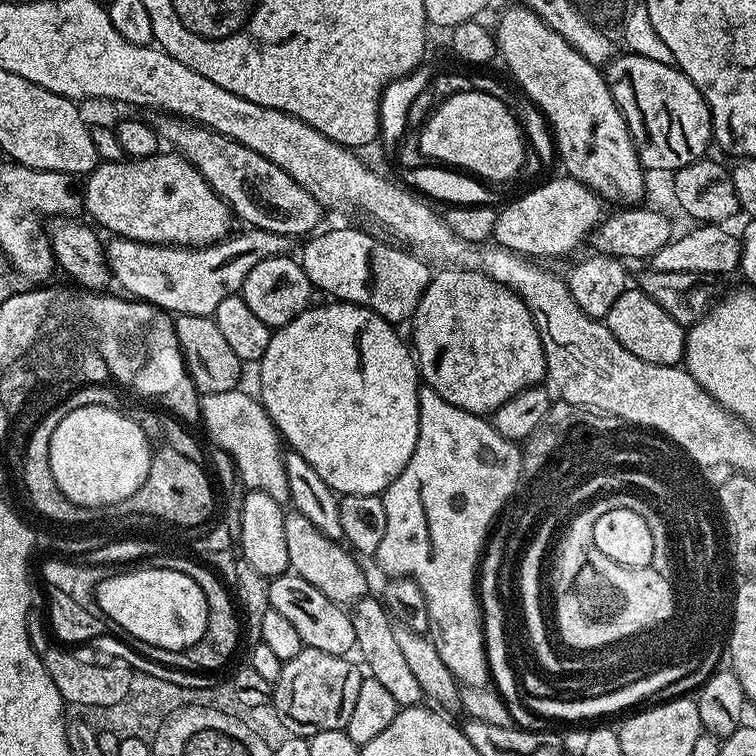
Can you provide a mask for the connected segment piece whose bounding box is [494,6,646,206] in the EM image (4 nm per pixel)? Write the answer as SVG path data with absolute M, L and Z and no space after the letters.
M527 6L506 9L496 28L494 24L494 35L499 59L508 63L513 78L520 83L520 92L537 105L547 120L559 163L564 163L563 171L572 179L582 182L605 202L617 200L620 206L639 205L644 196L646 169L640 165L624 116L616 107L603 71L597 65L586 62L586 58L582 58L582 54L578 54L578 50L574 50L574 46L570 46L562 34L555 32L537 12Z

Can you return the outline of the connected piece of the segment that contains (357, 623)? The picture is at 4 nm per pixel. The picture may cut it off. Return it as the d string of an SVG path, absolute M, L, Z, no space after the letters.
M369 594L351 605L350 615L354 622L355 651L364 659L363 667L367 675L378 678L378 683L388 691L401 708L415 708L425 699L422 686L414 679L406 658L402 658L402 650L398 650L398 642L394 639L394 620L387 608L375 595Z

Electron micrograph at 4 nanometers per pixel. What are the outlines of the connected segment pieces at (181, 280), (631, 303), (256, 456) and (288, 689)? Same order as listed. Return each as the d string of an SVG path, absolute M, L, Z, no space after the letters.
M251 226L243 230L245 232L229 234L205 248L178 248L174 244L143 244L112 238L106 244L108 267L115 283L120 283L129 297L153 304L169 314L212 316L218 310L218 302L243 289L246 274L250 274L258 262L266 262L266 258L282 256L289 251L287 236Z
M629 287L628 291L618 298L618 302L610 306L606 323L610 334L614 334L614 338L622 342L622 346L626 346L626 350L630 350L634 358L642 358L642 362L670 366L679 365L683 361L685 328L678 322L674 322L674 318L670 318L670 314L666 314L666 310L662 310L662 306L658 306L654 298L641 292L639 287Z
M244 390L201 395L200 418L202 428L208 431L209 438L222 451L232 455L232 460L240 471L238 480L245 489L265 492L270 494L270 498L281 502L288 500L290 482L286 482L285 449L282 447L282 438L268 417L264 405L255 395L247 396Z
M306 647L294 654L294 658L284 661L282 674L278 674L272 690L271 704L291 735L311 738L322 730L343 730L346 722L350 722L362 679L361 669L356 669L350 661Z

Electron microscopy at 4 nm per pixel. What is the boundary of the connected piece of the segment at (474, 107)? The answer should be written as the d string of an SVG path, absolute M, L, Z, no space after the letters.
M453 92L442 103L435 105L420 132L420 152L432 162L439 162L453 169L463 170L481 181L508 180L520 172L524 164L524 148L526 150L526 139L516 118L516 113L499 96L490 93L479 92Z

